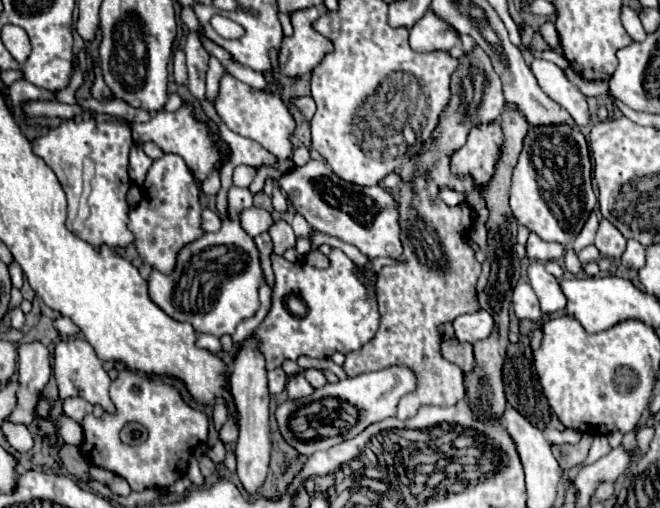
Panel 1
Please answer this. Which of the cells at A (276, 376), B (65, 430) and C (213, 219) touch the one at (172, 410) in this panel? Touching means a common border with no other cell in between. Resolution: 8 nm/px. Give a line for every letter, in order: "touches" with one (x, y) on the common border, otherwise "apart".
A: apart
B: touches (83, 434)
C: apart

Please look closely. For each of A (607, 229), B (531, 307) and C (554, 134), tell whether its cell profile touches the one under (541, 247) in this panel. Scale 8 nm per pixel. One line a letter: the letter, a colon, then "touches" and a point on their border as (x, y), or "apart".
A: apart
B: apart
C: touches (547, 241)

